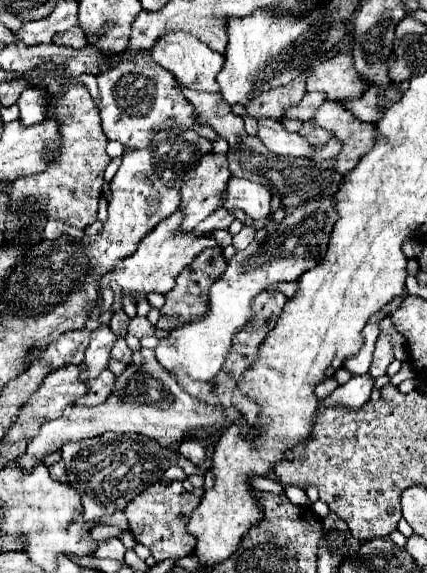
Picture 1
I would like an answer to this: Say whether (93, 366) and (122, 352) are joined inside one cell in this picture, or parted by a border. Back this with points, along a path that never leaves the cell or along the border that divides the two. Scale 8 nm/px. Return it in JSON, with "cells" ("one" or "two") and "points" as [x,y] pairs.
{"cells":"two","points":[[111,359],[110,353],[114,341],[117,341],[119,338]]}

